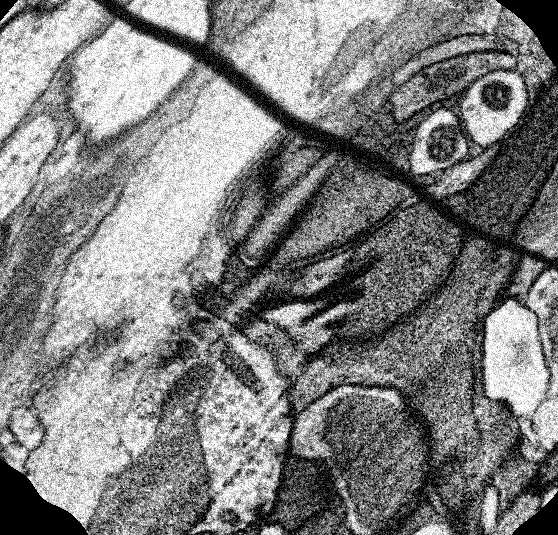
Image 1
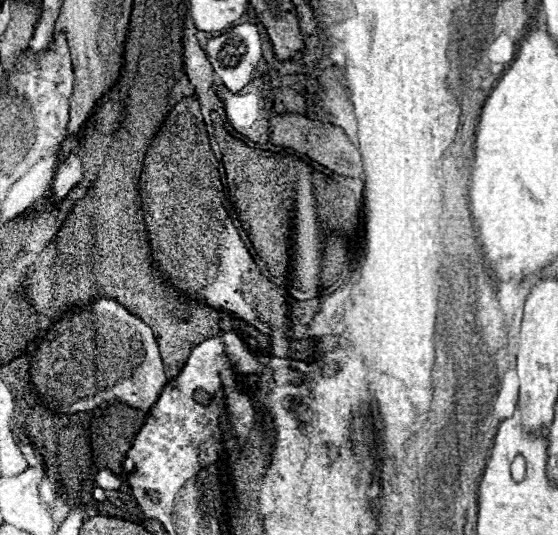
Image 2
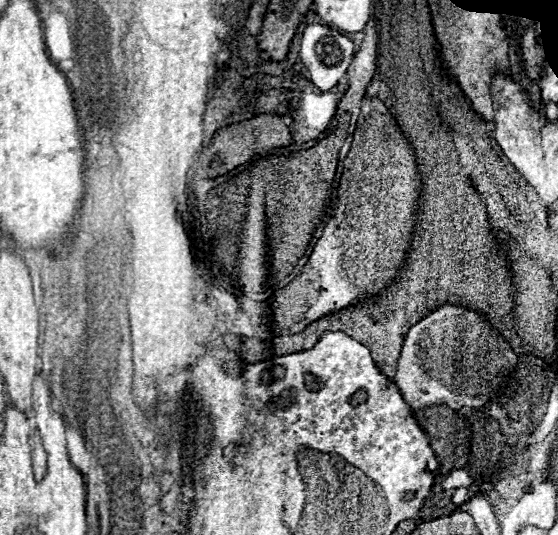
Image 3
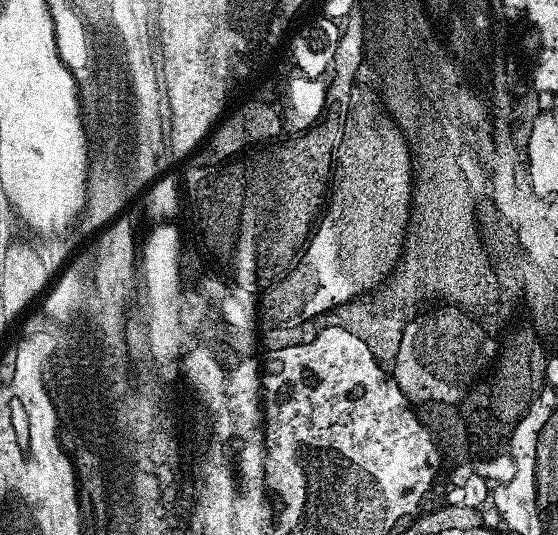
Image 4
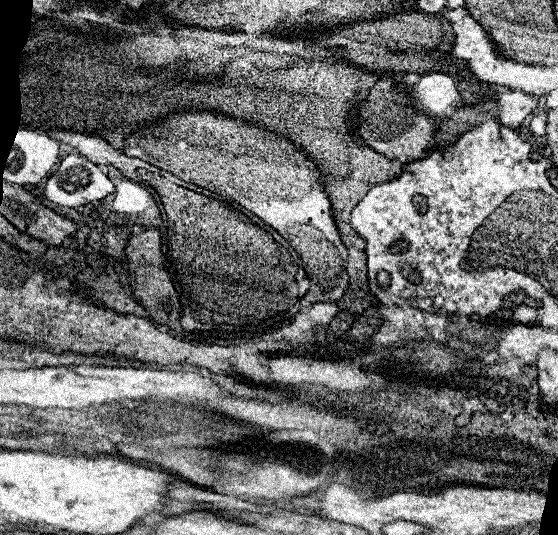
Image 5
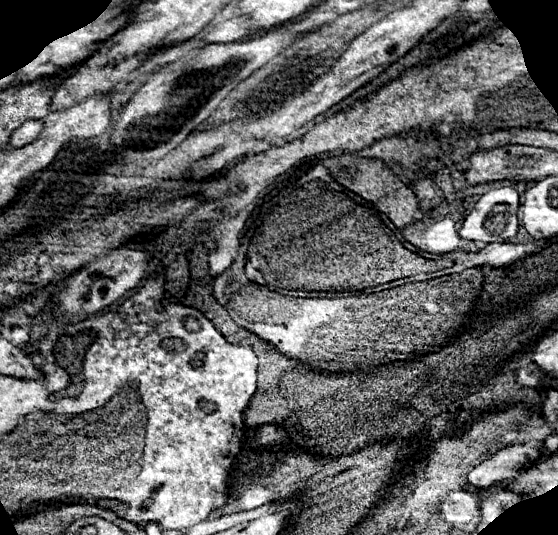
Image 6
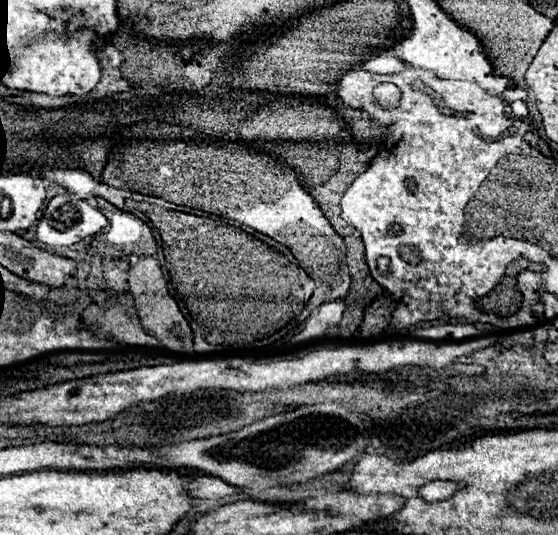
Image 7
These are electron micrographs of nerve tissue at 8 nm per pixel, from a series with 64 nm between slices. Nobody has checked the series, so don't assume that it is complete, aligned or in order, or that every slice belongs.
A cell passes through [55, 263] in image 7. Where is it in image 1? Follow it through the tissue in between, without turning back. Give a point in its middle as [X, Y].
[441, 81]

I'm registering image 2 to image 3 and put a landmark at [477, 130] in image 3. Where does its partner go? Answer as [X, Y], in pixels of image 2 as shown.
[80, 130]

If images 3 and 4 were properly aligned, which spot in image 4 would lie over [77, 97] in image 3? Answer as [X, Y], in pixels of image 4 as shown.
[87, 106]

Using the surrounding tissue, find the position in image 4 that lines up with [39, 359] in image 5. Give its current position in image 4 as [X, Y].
[163, 55]

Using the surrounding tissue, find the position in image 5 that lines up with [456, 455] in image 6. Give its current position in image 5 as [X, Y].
[250, 11]

